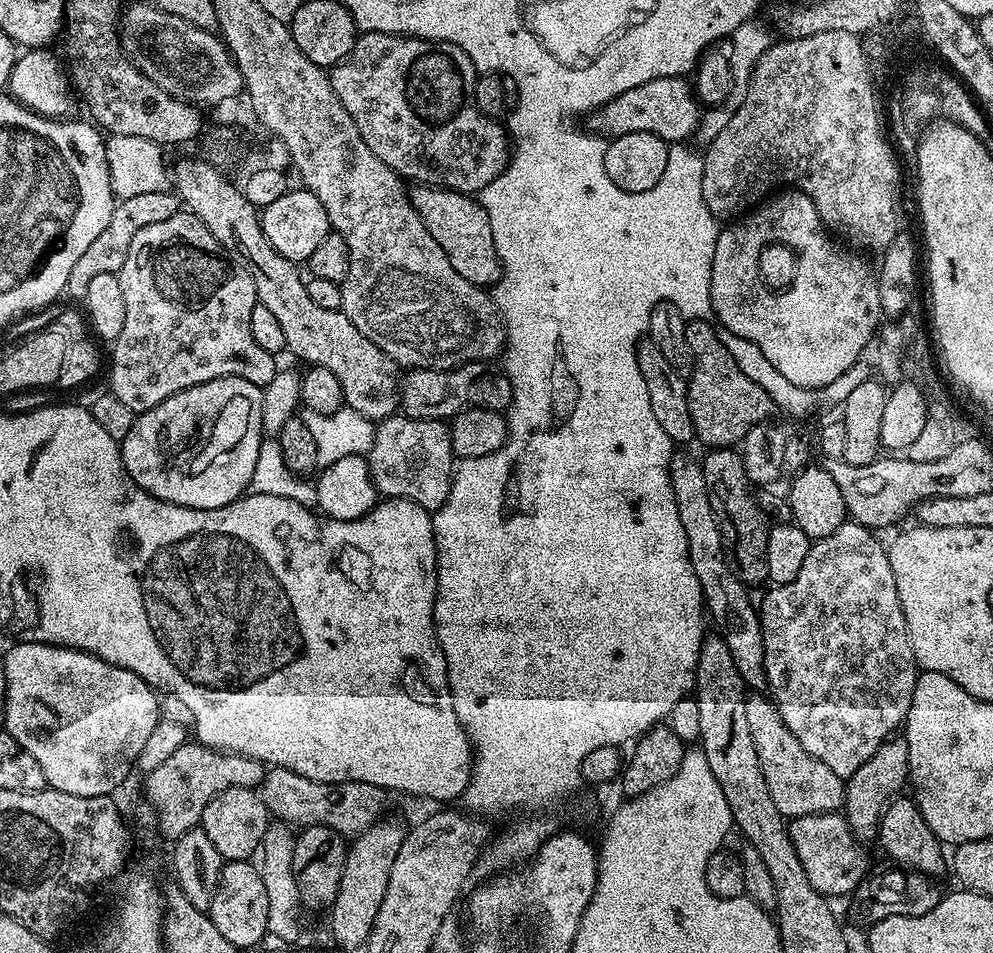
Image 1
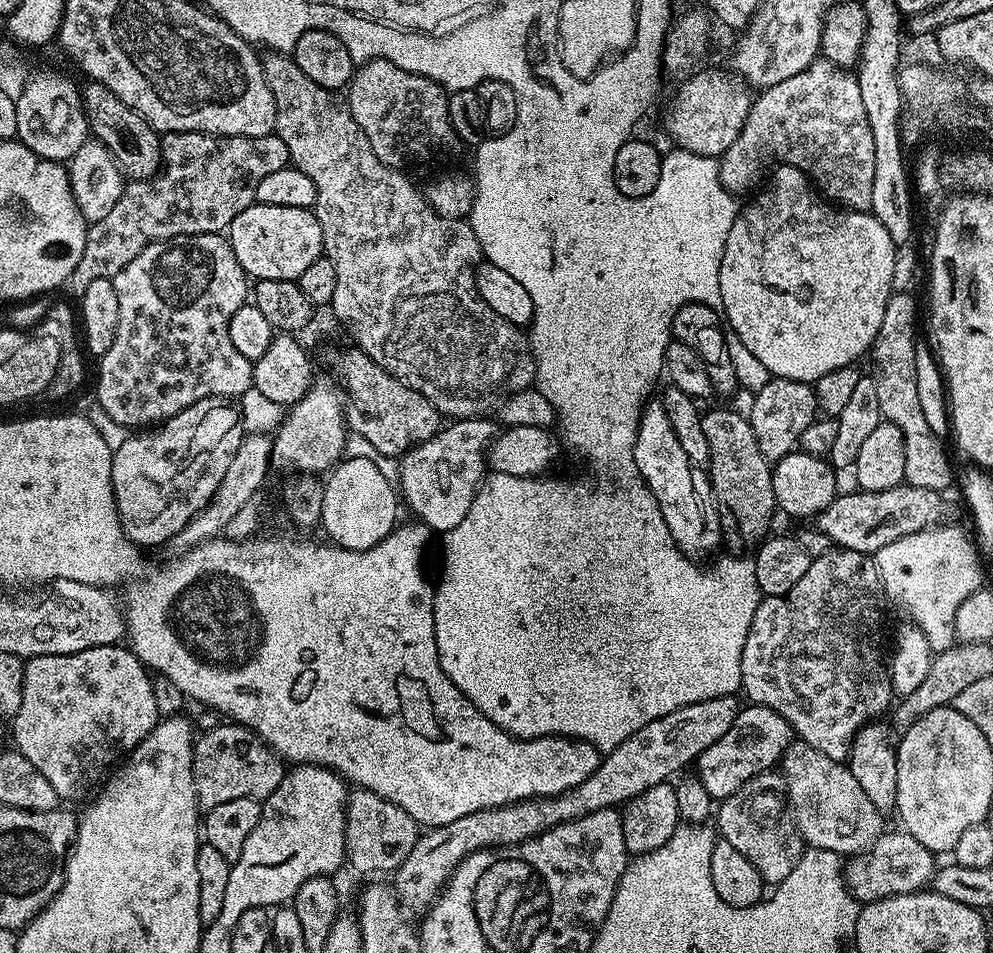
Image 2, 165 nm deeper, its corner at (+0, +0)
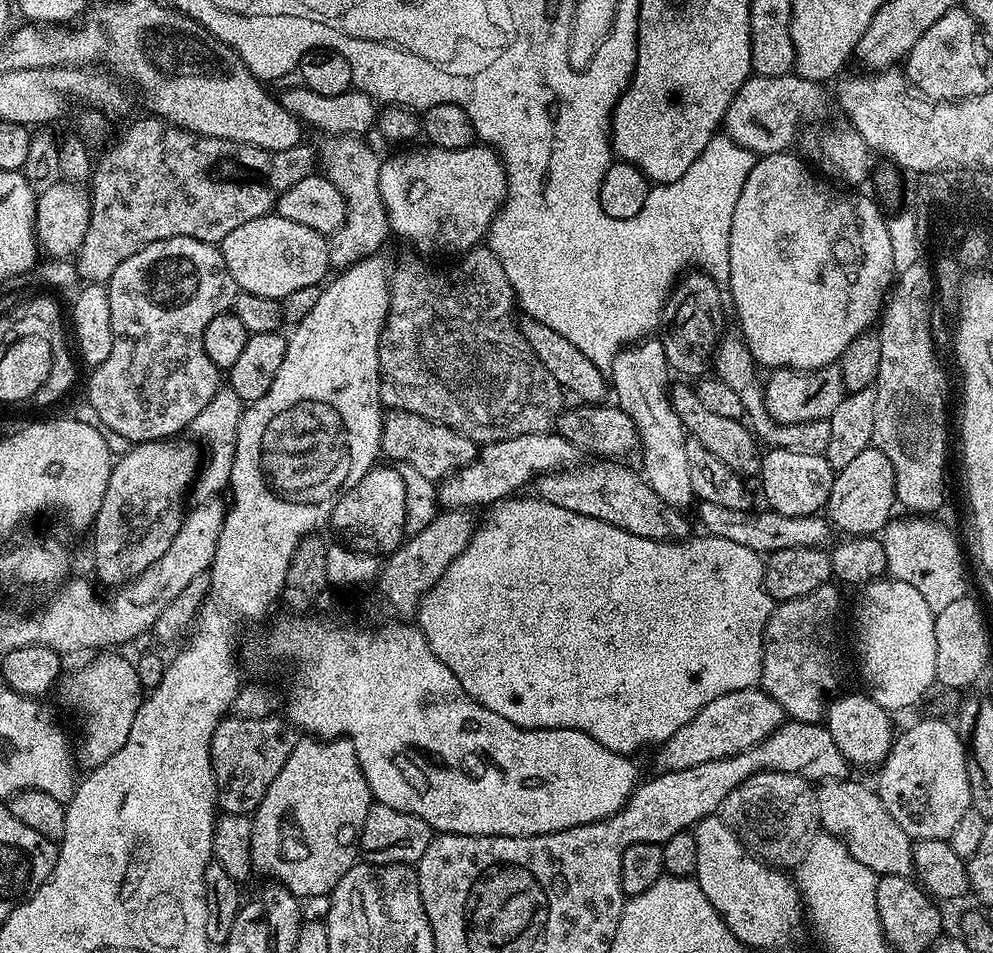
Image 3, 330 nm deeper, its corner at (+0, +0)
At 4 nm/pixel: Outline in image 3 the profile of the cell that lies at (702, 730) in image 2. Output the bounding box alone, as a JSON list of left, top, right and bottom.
[657,686,785,772]

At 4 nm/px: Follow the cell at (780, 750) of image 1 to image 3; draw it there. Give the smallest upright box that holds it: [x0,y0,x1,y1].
[815,778,913,876]

